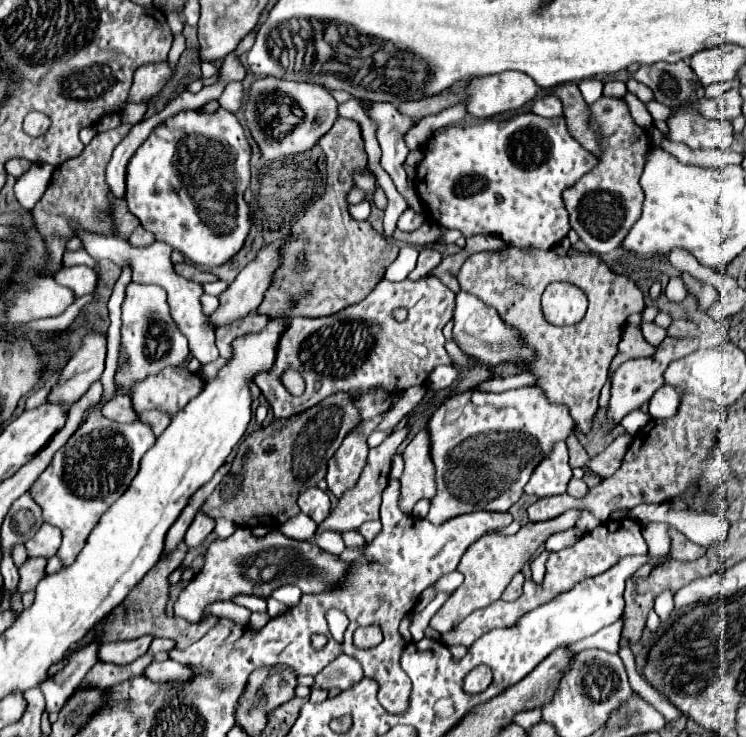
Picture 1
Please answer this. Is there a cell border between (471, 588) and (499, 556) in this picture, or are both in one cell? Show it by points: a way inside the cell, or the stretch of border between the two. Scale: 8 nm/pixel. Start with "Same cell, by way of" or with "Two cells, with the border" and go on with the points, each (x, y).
Same cell, by way of (488, 588)

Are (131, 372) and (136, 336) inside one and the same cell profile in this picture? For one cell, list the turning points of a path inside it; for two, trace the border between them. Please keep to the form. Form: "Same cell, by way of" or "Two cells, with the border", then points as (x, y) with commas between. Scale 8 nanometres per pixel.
Same cell, by way of (136, 355)

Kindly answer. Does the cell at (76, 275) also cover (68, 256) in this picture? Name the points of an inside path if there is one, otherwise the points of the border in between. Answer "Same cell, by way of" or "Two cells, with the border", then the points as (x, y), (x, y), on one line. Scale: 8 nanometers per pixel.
Two cells, with the border (65, 267), (69, 268), (71, 266), (79, 265), (89, 266), (90, 268), (92, 268), (92, 270), (95, 270), (98, 280)

